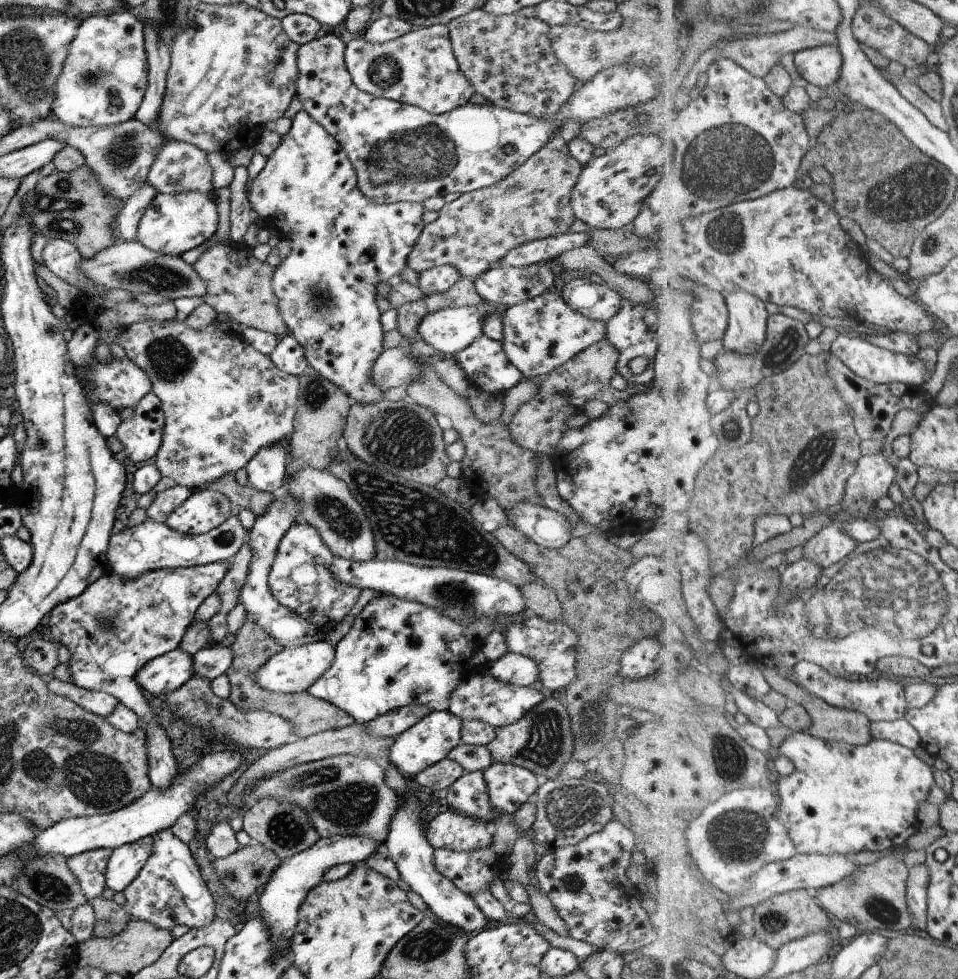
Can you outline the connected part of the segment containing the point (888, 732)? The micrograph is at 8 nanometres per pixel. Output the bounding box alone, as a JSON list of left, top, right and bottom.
[869,719,921,749]

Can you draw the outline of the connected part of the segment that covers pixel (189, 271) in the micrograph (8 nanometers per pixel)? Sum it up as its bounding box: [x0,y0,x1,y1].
[78,241,206,299]

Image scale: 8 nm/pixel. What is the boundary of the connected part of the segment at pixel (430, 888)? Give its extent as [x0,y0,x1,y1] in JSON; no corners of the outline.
[383,792,487,932]

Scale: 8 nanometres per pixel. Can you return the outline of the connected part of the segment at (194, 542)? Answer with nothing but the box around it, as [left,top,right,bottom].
[106,513,249,579]

